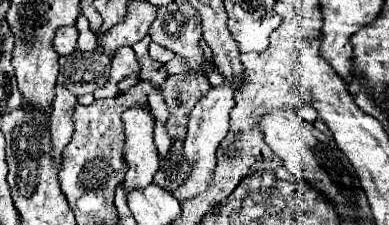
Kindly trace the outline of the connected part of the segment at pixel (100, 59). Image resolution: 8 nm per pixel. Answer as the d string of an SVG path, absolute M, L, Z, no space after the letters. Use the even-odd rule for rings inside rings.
M80 51L60 57L58 83L74 95L94 93L108 81L110 57L102 51Z

